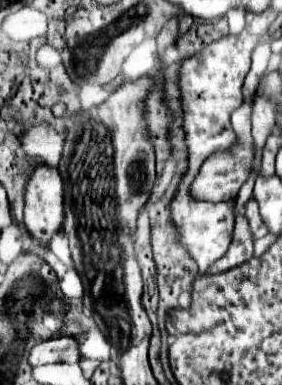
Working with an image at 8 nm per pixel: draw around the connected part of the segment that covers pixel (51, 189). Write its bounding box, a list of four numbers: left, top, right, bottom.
[24,162,64,244]

